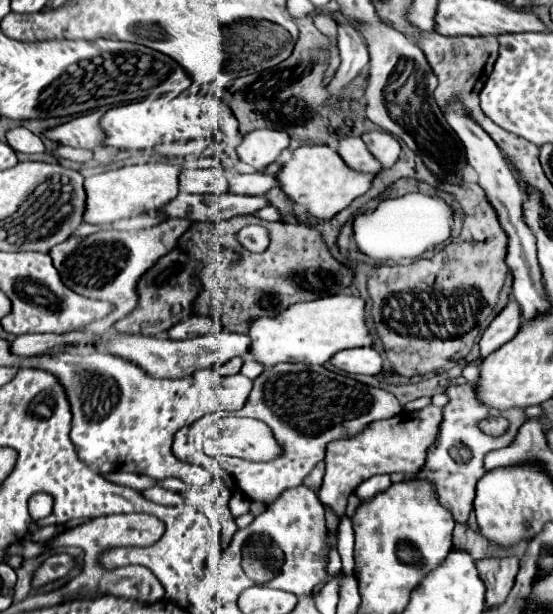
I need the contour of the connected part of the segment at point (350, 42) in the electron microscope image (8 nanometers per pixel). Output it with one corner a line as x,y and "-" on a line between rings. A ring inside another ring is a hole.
338,27
338,47
342,65
326,87
330,93
328,97
332,97
332,93
340,95
340,91
368,65
368,49
360,33
356,33
356,29

